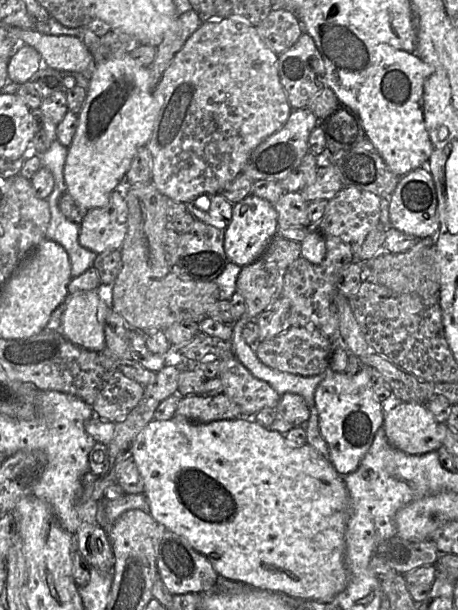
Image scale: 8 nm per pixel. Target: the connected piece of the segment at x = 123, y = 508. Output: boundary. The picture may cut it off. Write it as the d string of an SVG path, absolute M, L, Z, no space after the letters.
M124 494L116 499L102 498L98 503L96 524L107 530L107 532L108 524L113 524L128 510L139 509L148 512L148 502L144 495Z

